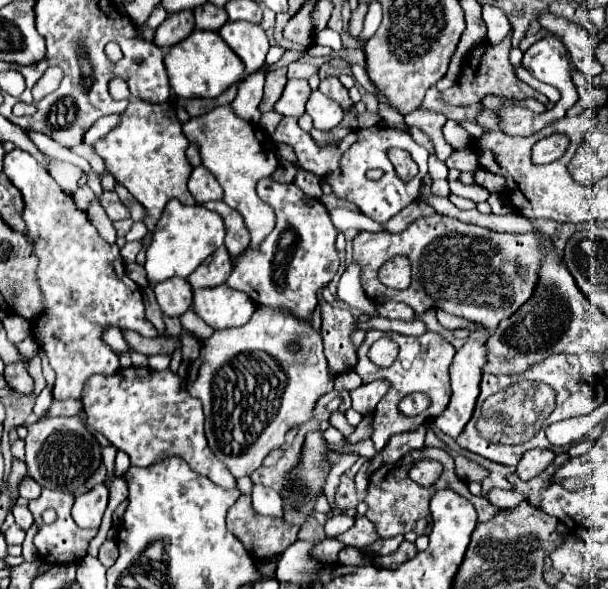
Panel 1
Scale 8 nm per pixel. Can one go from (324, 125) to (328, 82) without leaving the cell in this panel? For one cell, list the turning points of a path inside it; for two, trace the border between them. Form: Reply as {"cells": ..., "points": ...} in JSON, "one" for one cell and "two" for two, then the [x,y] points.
{"cells":"two","points":[[319,89],[327,97],[334,99],[334,102],[342,106],[342,110],[346,112]]}

